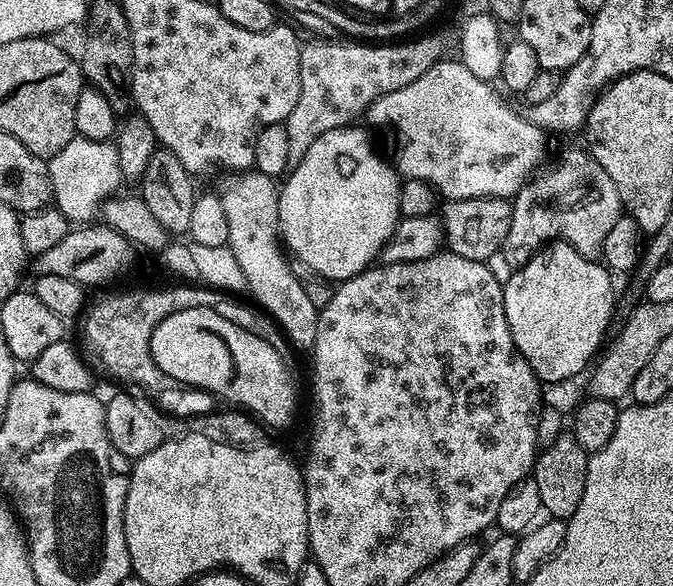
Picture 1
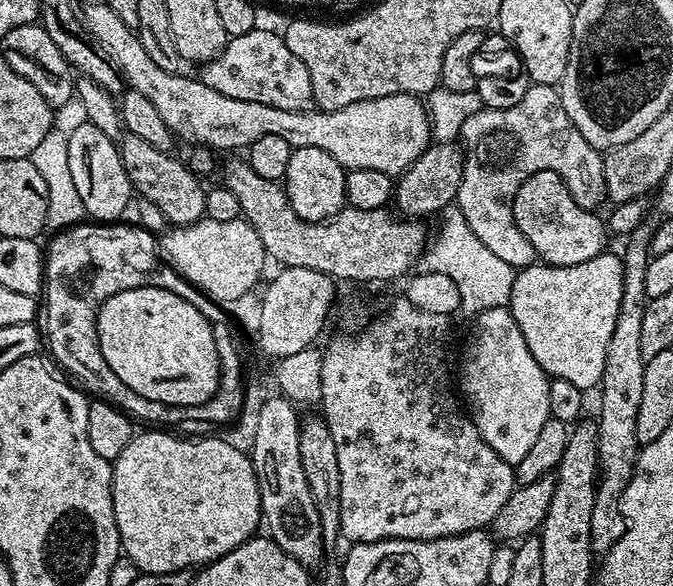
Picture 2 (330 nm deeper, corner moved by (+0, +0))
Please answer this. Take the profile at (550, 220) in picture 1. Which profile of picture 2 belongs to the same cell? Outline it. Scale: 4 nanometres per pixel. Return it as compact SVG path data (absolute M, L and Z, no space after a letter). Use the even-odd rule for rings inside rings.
M529 83L522 102L517 102L515 106L510 106L506 110L481 107L480 111L470 114L470 118L466 118L466 122L460 131L459 139L462 141L464 169L462 170L462 186L458 186L458 194L454 201L455 207L459 208L460 213L466 218L466 222L470 222L470 230L474 230L474 234L478 234L478 239L482 242L482 246L486 246L486 250L491 250L496 257L502 258L502 262L510 262L512 268L517 270L529 268L532 264L537 263L538 260L534 246L530 246L530 242L526 242L522 230L518 230L518 226L512 220L512 199L518 190L518 186L522 186L522 182L526 182L529 172L537 172L538 170L550 170L553 172L558 177L562 187L572 195L574 202L578 202L578 206L596 210L599 209L600 203L605 203L604 156L594 146L590 146L590 142L586 142L586 138L582 138L582 134L578 134L578 126L574 126L574 122L570 122L570 114L566 114L566 110L562 106L559 91L551 84Z

